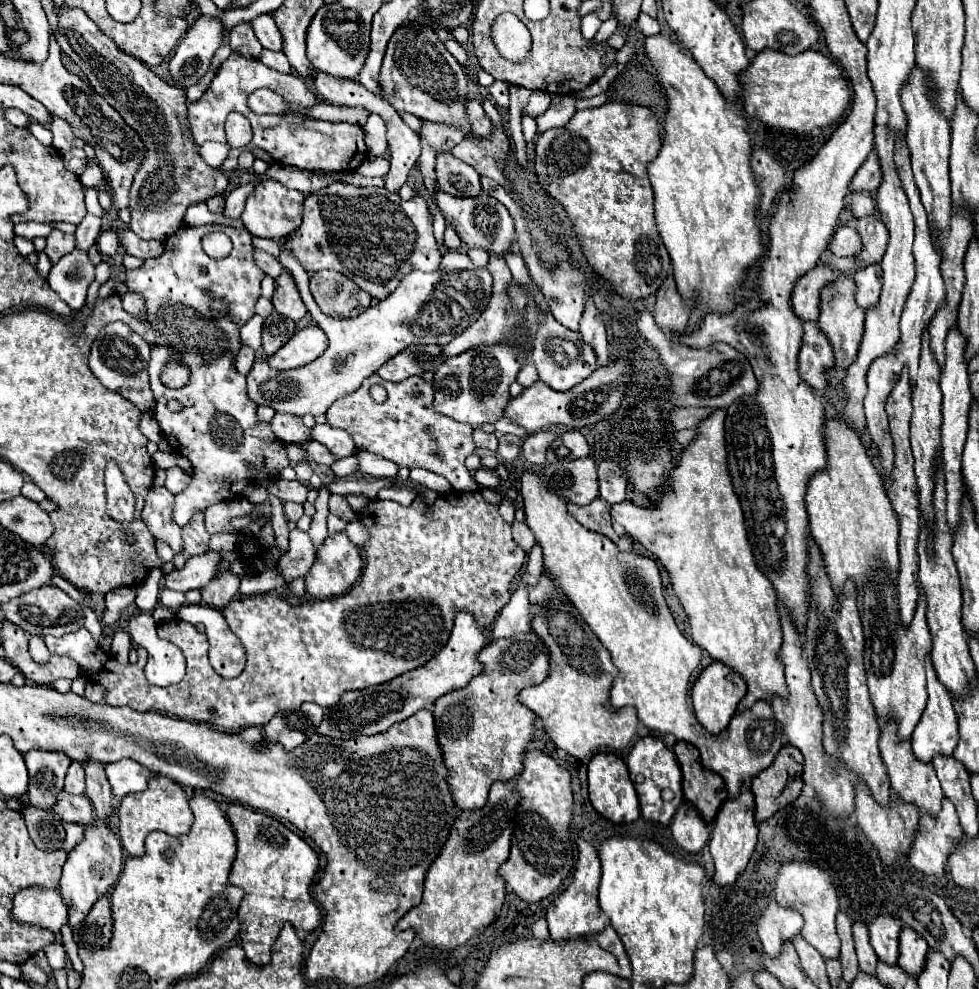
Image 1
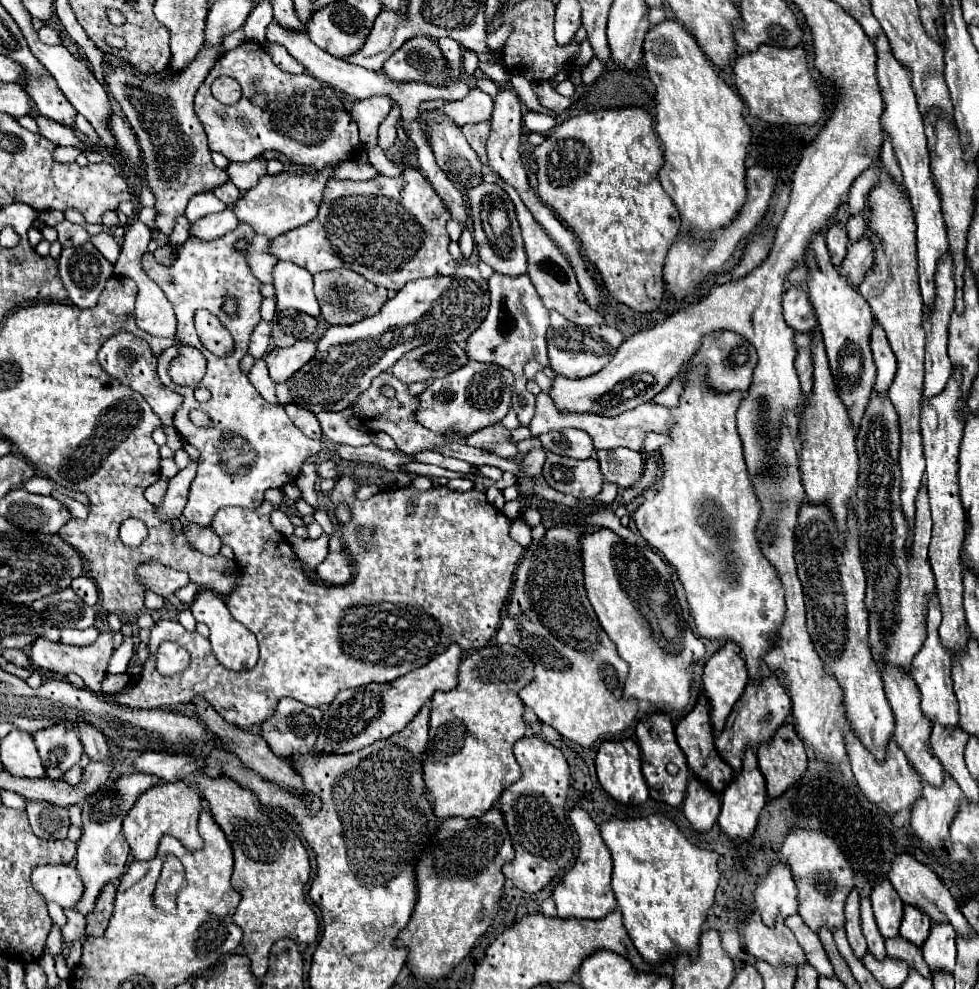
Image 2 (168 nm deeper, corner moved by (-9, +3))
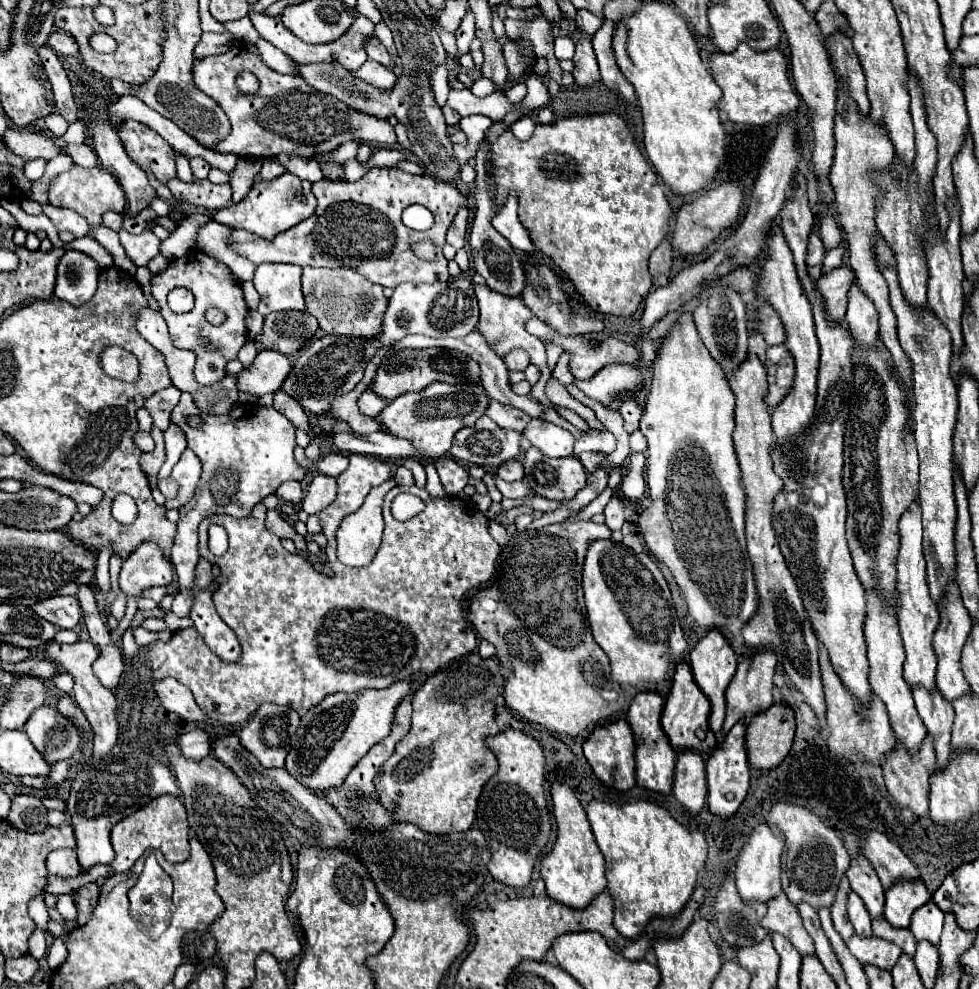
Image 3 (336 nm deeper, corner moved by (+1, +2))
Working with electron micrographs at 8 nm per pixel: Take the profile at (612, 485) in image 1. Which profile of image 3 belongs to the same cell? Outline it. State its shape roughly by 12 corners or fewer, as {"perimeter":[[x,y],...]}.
{"perimeter":[[583,452],[579,456],[587,472],[595,472],[605,454]]}

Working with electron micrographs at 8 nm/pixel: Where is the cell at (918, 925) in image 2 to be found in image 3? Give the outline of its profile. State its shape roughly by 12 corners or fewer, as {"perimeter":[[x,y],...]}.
{"perimeter":[[897,880],[885,892],[885,920],[909,928],[929,902],[921,880]]}

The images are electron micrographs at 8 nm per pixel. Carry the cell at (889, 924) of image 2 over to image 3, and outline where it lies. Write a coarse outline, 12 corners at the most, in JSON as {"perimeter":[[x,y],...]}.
{"perimeter":[[863,854],[847,868],[853,892],[871,918],[881,916],[885,890]]}

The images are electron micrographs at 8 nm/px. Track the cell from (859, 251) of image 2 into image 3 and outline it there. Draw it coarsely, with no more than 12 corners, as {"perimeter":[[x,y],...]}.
{"perimeter":[[841,266],[815,284],[831,322],[841,322],[853,280]]}

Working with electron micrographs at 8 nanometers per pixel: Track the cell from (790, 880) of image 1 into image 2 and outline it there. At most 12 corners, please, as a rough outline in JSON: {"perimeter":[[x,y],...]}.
{"perimeter":[[791,829],[779,857],[815,933],[845,925],[853,871],[821,831]]}

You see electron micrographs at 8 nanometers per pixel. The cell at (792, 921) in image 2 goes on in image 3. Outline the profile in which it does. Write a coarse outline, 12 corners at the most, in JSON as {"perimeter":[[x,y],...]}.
{"perimeter":[[785,892],[767,902],[761,926],[785,934],[801,956],[815,952]]}

